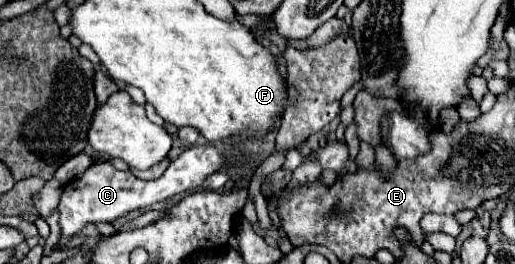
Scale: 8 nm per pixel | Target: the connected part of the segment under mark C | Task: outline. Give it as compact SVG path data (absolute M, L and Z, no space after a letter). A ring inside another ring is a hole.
M195 146L179 154L177 160L169 164L165 174L157 180L141 180L133 176L131 172L121 172L109 162L91 164L79 178L67 182L61 202L59 202L59 226L61 236L59 244L63 246L69 238L77 236L87 224L99 224L99 222L115 222L121 216L127 216L133 210L147 208L155 202L163 202L175 194L199 188L205 180L205 176L219 172L225 164L225 158L213 148L213 146Z

